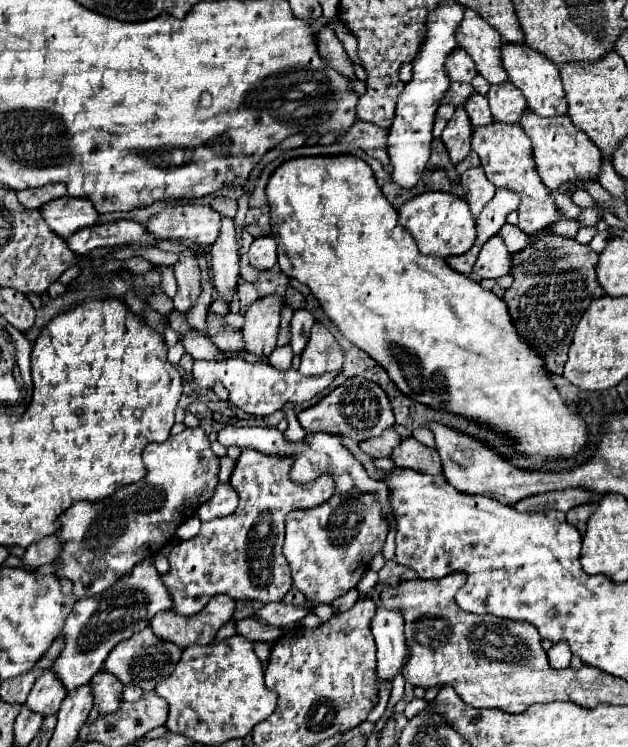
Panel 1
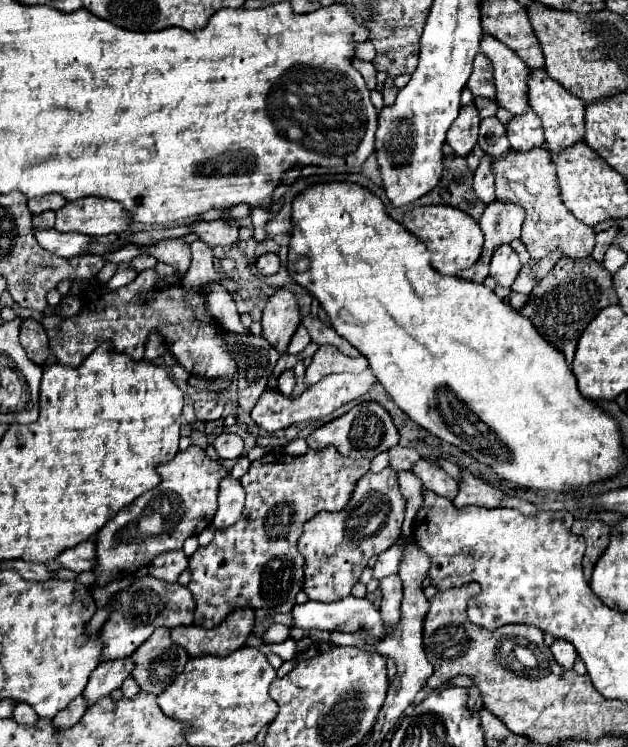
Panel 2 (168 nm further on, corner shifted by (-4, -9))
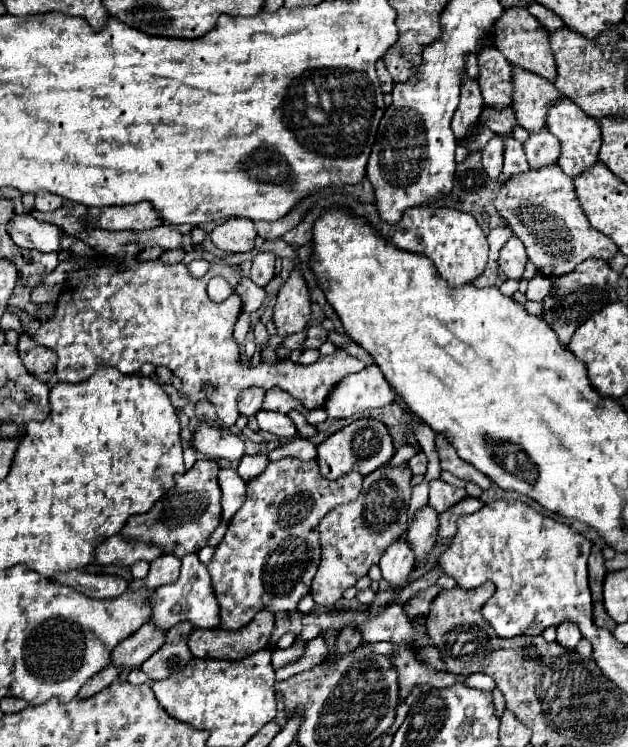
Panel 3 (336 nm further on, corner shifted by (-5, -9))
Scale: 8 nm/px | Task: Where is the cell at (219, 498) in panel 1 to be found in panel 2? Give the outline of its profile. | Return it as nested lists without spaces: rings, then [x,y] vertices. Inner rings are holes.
[[[229,476],[223,478],[221,488],[219,488],[219,508],[213,518],[213,526],[227,528],[235,524],[243,514],[243,506],[245,506],[245,490],[241,482]]]

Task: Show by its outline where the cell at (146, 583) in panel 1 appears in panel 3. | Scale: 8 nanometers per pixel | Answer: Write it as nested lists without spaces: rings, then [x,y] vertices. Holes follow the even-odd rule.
[[[188,554],[182,558],[182,572],[174,584],[160,586],[152,594],[152,622],[158,628],[172,628],[178,622],[192,622],[196,628],[216,628],[220,626],[218,602],[212,590],[212,578],[208,568],[198,560],[196,554]]]

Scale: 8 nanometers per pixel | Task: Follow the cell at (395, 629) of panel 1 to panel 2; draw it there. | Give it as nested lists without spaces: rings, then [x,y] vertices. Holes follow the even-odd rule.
[[[393,574],[389,578],[381,580],[381,592],[383,592],[383,602],[379,612],[383,614],[383,622],[387,622],[387,626],[391,626],[391,630],[387,630],[387,634],[393,632],[393,628],[399,624],[399,614],[401,614],[401,582],[399,576]]]

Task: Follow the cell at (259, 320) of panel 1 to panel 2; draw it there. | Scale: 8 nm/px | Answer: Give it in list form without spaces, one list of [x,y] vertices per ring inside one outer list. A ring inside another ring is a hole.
[[[279,288],[267,300],[263,310],[263,318],[261,318],[263,338],[271,342],[271,346],[275,346],[279,352],[285,352],[299,322],[301,322],[301,314],[295,296],[289,290]]]

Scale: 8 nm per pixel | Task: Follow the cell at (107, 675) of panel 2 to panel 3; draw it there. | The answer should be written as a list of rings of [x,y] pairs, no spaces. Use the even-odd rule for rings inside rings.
[[[148,622],[128,636],[116,650],[112,652],[112,664],[120,668],[134,668],[140,666],[148,656],[152,656],[162,644],[164,644],[164,632],[166,630],[156,630],[156,626],[148,626]]]

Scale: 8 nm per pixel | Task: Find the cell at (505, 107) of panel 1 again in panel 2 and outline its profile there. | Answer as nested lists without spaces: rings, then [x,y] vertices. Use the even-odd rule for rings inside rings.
[[[533,110],[527,114],[513,116],[507,124],[507,138],[515,150],[531,150],[535,146],[543,146],[543,126],[539,116]]]

